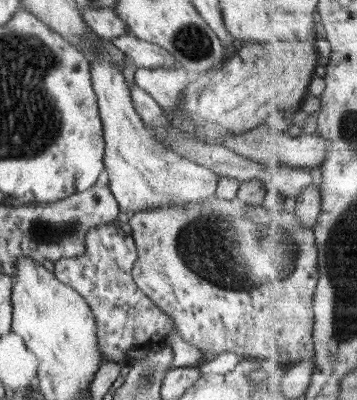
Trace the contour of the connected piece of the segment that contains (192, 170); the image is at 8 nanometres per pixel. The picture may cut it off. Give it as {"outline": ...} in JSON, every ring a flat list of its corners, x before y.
{"outline":[[89,57,90,75,93,90,98,97,100,119,103,123,103,136,105,141,105,154,103,164,108,172,112,195,117,199,119,211,122,213,136,213,158,206,186,206,190,202,206,201,206,198,215,197,218,176,214,171,178,155,174,150,168,148,155,135,152,128,146,127,138,112,134,109,129,86,122,71,110,63,108,59,100,57]]}

